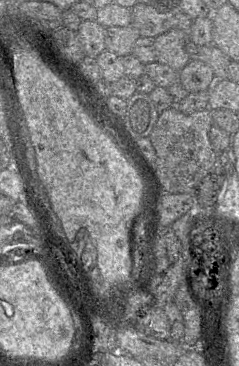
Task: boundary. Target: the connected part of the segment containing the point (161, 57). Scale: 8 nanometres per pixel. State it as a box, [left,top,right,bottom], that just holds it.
[154,29,190,71]

